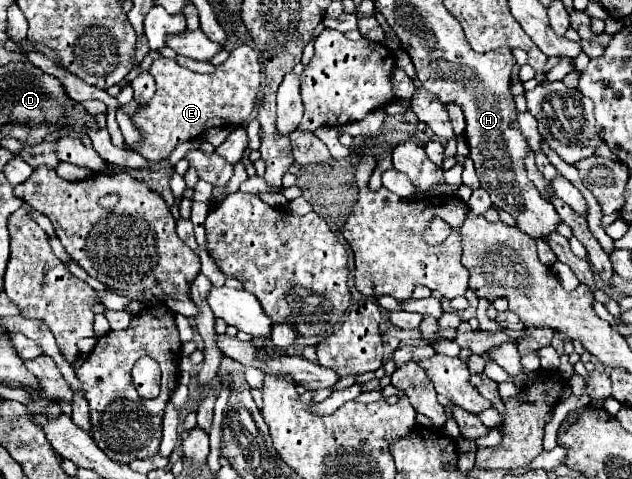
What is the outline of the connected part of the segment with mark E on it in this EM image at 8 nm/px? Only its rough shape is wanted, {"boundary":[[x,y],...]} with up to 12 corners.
{"boundary":[[250,46],[212,74],[156,58],[132,116],[148,162],[244,124],[260,92]]}

